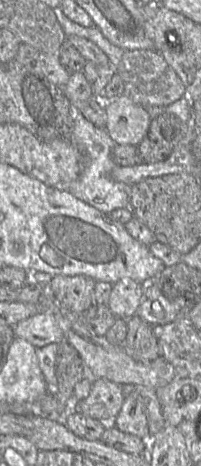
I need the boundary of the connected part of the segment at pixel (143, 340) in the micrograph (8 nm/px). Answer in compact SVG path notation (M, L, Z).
M137 314L127 320L124 349L132 358L141 362L150 362L161 357L153 326Z

